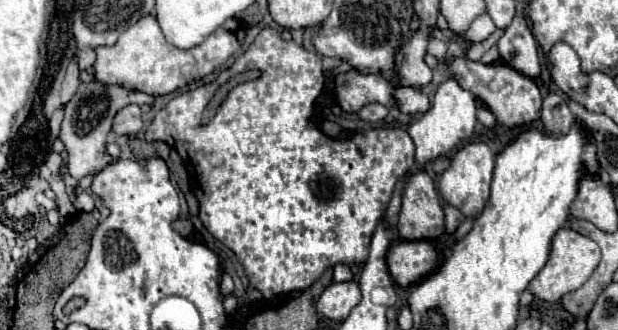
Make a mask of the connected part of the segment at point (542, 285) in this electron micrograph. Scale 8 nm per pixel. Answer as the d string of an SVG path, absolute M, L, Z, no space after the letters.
M561 228L555 238L553 238L553 246L551 246L551 256L547 260L547 264L543 266L543 270L531 280L529 284L529 292L541 300L547 302L557 302L563 298L563 294L577 290L581 284L587 282L589 274L597 268L597 262L601 260L601 250L599 246L591 240L585 238L581 234L577 234L571 228Z

